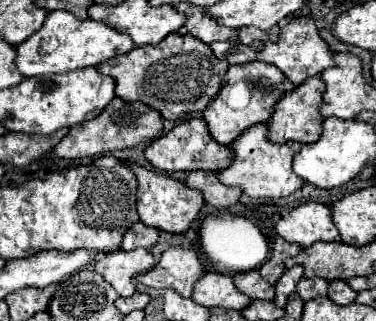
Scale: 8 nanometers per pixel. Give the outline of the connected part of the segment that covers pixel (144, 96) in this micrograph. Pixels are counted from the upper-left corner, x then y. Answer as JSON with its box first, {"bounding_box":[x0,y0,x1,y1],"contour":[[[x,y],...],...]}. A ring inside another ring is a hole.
{"bounding_box":[98,33,230,121],"contour":[[[170,33],[166,39],[162,39],[158,45],[144,45],[144,47],[134,47],[130,53],[118,55],[110,61],[104,61],[98,65],[98,69],[116,81],[116,95],[124,101],[142,101],[150,105],[152,109],[160,111],[164,119],[176,121],[184,119],[194,111],[204,111],[204,107],[212,101],[212,97],[220,91],[222,87],[222,77],[226,75],[230,63],[224,59],[214,57],[214,51],[210,45],[200,43],[200,39],[192,35],[180,35],[180,33]]]}

